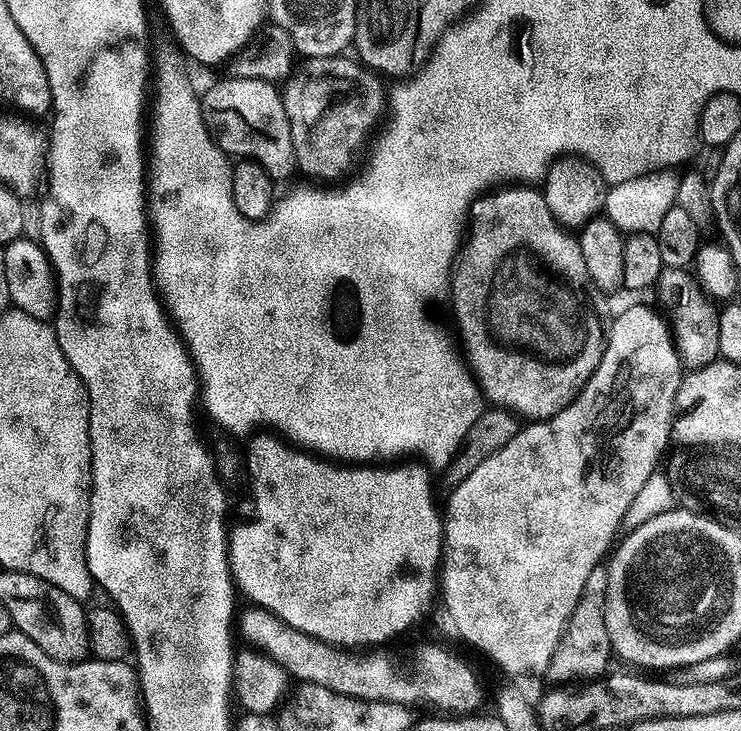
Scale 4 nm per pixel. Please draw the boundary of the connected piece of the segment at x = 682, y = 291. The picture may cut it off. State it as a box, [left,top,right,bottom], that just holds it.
[654,267,720,370]

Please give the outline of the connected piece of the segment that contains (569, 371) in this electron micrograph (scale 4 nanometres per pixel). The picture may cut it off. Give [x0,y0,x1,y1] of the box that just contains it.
[450,186,606,422]

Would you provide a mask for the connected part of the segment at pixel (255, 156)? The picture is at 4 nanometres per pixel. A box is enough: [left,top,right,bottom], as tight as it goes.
[200,76,297,182]

